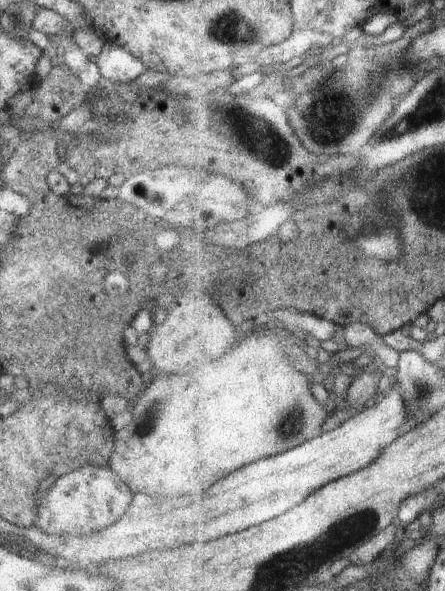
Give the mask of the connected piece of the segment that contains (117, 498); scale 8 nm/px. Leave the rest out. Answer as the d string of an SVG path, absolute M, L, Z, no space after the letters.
M86 464L58 478L46 490L44 497L38 502L33 527L40 529L46 536L92 534L114 524L128 510L130 498L132 494L128 486L116 476L116 472L110 470L109 465Z

